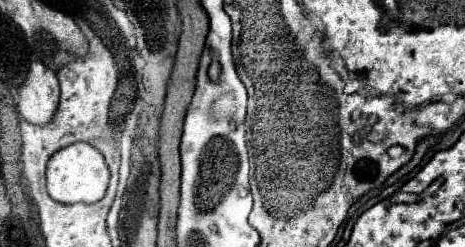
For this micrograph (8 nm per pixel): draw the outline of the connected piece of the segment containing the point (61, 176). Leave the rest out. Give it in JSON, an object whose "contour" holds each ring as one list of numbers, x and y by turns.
{"contour":[[82,142,66,146,64,150,58,150,48,160,48,168,46,168,48,194,50,194,50,198,54,198,56,202,62,202,62,204,74,204,74,202,92,204,92,202,98,202,108,188,108,178,110,178,110,172,106,168,102,154,94,146,82,144]]}

